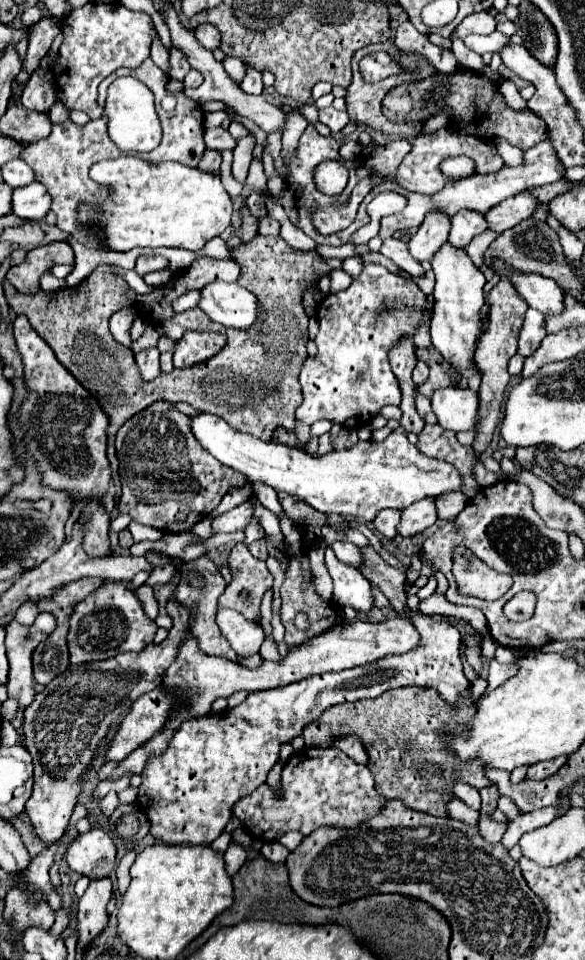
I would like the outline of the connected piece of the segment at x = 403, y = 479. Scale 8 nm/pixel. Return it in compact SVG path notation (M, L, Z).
M201 413L191 417L195 439L217 457L249 477L249 481L263 481L275 491L287 491L303 499L307 505L321 513L337 513L341 517L355 517L373 523L381 509L405 509L425 497L437 497L447 491L461 489L461 477L453 465L431 459L409 443L407 433L393 431L385 441L357 441L343 451L329 451L313 457L303 449L287 447L281 443L265 443L253 435L237 433L221 417Z

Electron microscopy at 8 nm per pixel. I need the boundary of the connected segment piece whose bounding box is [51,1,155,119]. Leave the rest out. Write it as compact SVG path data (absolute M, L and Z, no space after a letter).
M119 1L111 3L87 3L73 9L61 19L63 43L59 57L51 67L57 77L57 101L67 109L85 111L91 119L97 119L97 85L117 71L119 67L137 67L149 57L149 47L155 37L153 21L147 13L129 11Z

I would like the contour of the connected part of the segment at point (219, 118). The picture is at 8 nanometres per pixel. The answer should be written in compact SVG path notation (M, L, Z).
M224 111L206 113L204 116L204 128L219 127L225 119L228 119L228 115Z

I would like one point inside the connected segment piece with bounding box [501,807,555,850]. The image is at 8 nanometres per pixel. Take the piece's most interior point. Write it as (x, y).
(520, 825)

